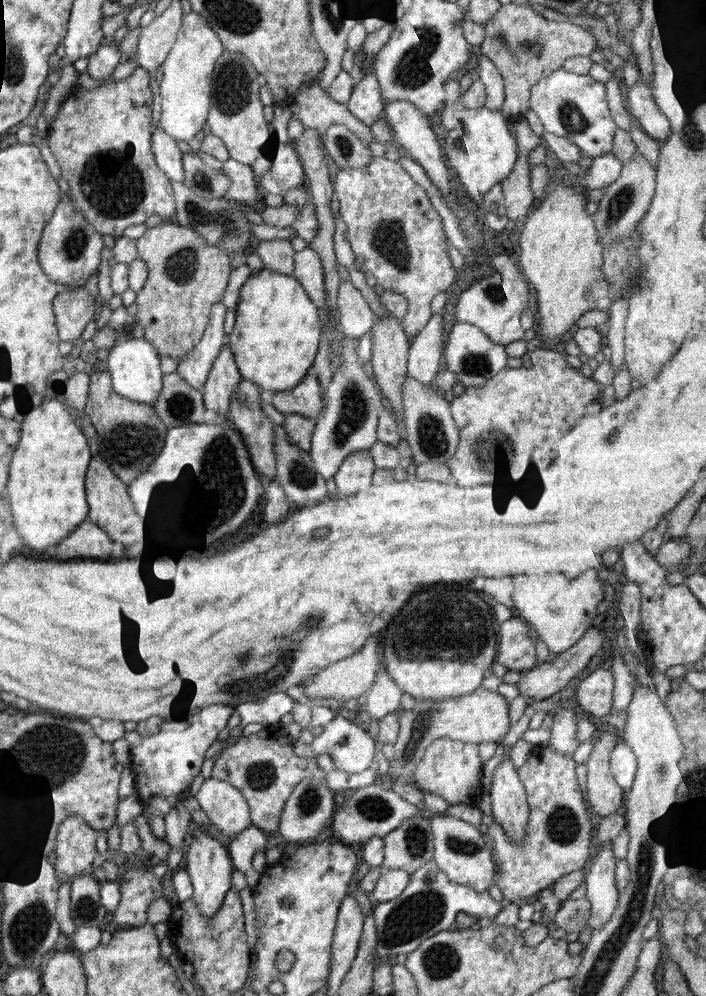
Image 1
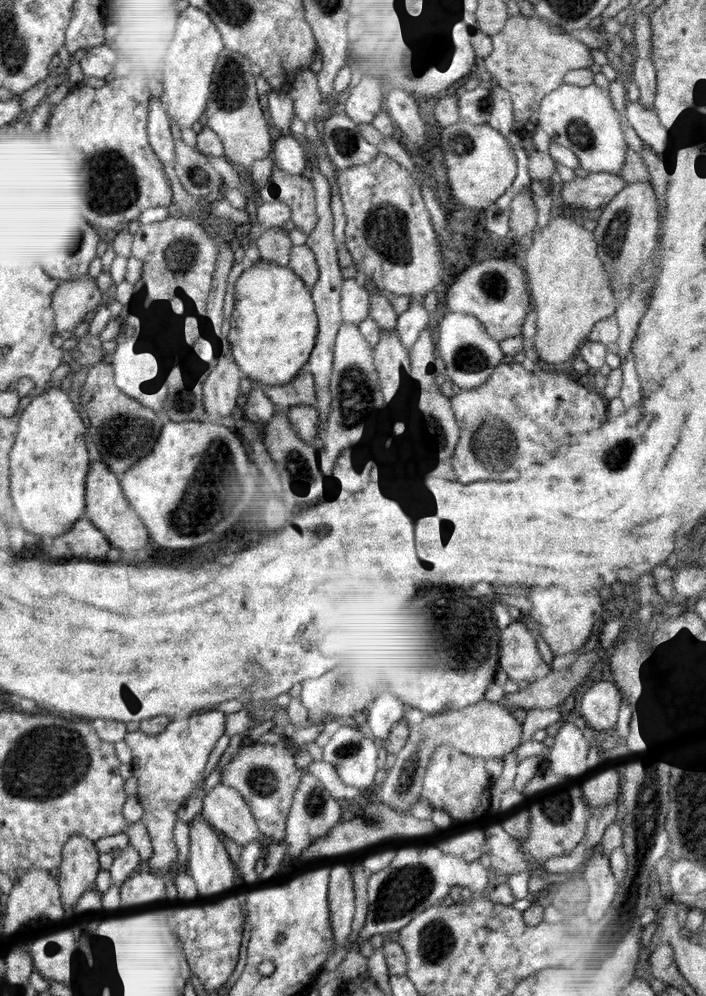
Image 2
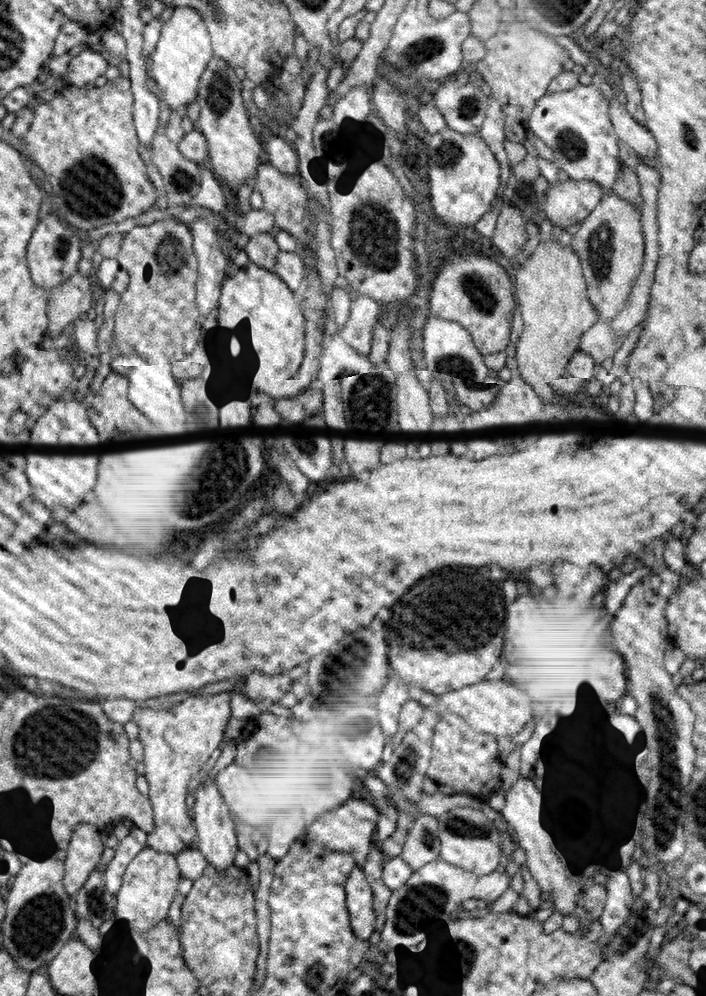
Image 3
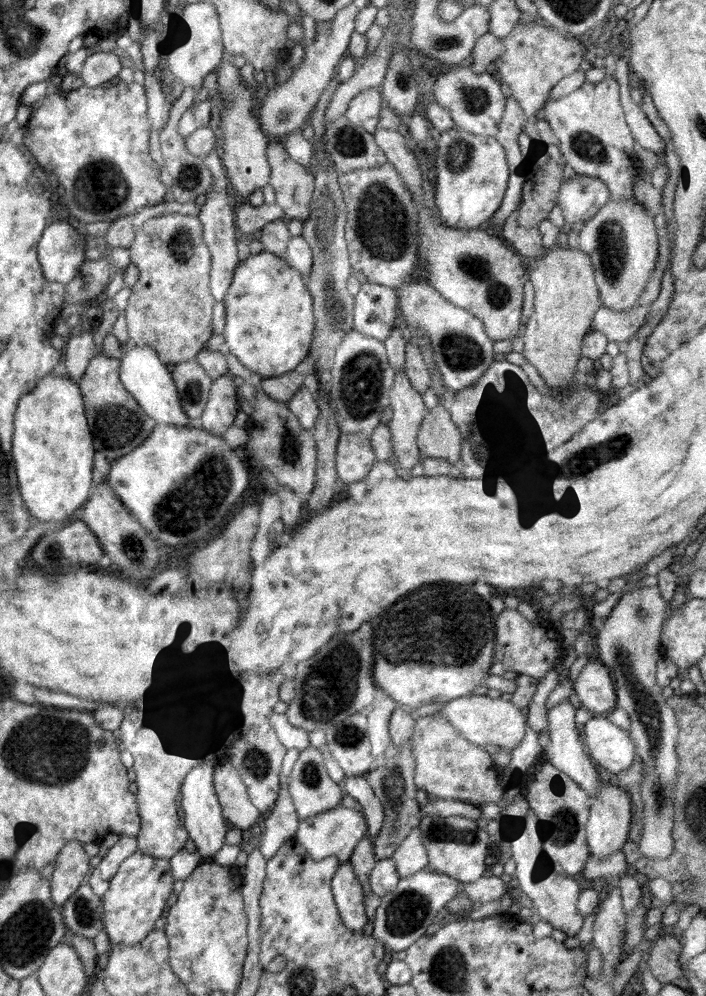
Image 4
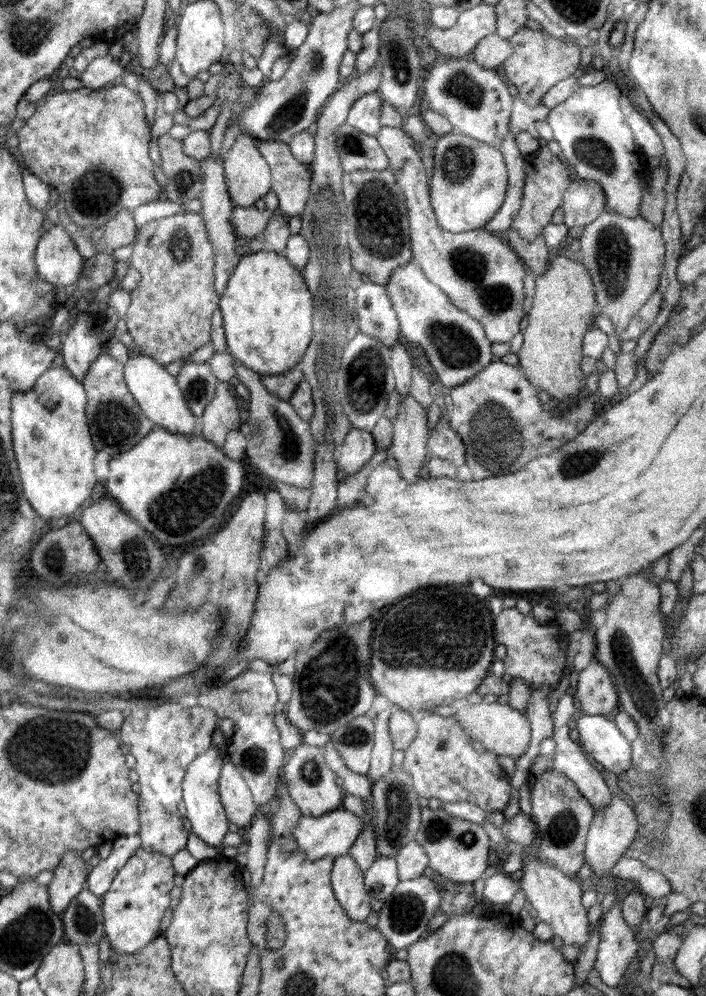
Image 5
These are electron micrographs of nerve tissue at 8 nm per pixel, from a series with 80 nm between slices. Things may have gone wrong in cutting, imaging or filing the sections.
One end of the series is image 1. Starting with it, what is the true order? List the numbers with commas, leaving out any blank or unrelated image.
1, 2, 3, 4, 5

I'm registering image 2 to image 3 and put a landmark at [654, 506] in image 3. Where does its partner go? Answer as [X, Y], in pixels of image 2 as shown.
[648, 544]

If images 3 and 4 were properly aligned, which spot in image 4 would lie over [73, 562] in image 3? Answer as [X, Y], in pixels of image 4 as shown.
[62, 576]

